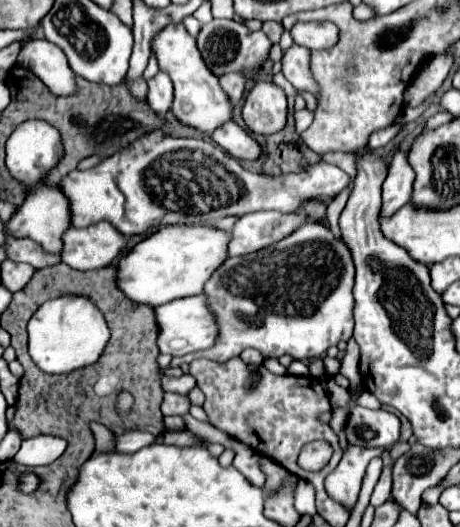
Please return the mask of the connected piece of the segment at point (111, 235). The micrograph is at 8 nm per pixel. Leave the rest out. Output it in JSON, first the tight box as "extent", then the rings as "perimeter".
{"extent":[62,223,126,271],"perimeter":[[[94,223],[84,229],[70,227],[62,235],[62,263],[76,271],[92,271],[110,265],[124,249],[126,239],[110,223]]]}

